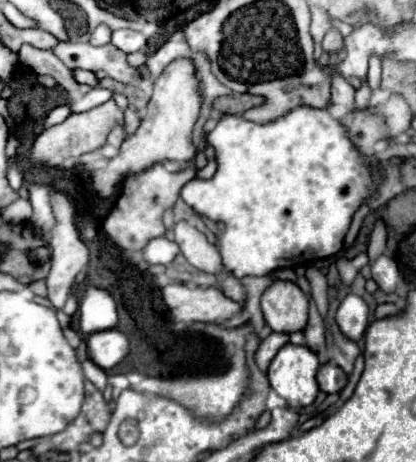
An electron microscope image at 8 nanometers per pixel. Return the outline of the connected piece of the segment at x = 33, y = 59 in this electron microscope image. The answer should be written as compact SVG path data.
M23 45L19 49L19 61L23 61L23 65L31 67L37 75L51 75L67 91L77 89L77 83L71 77L73 73L51 51L43 51L43 49L37 49L31 45Z

